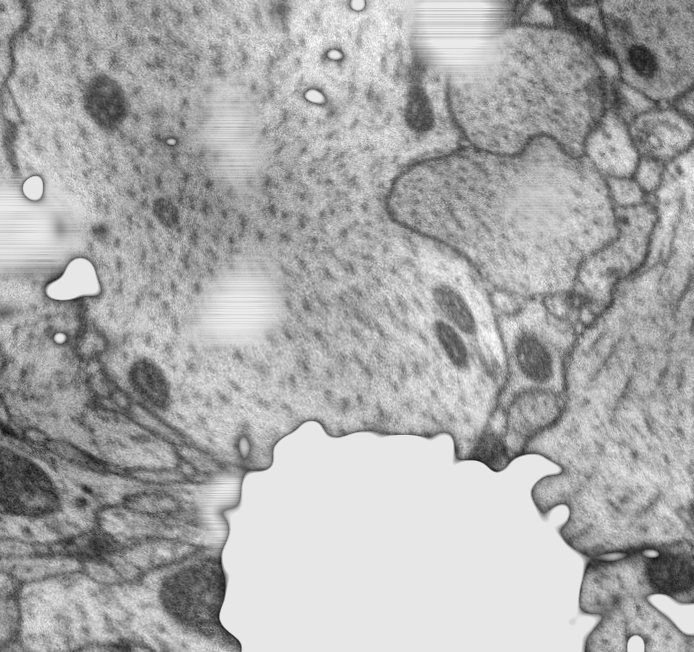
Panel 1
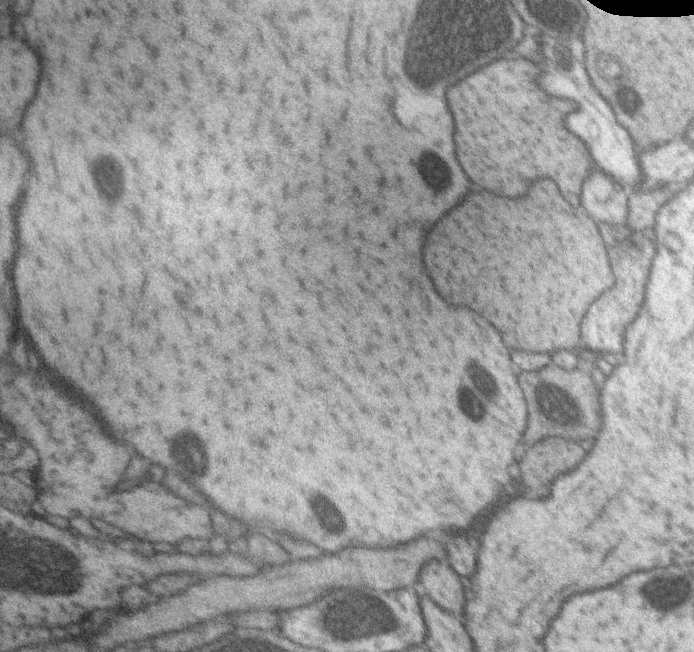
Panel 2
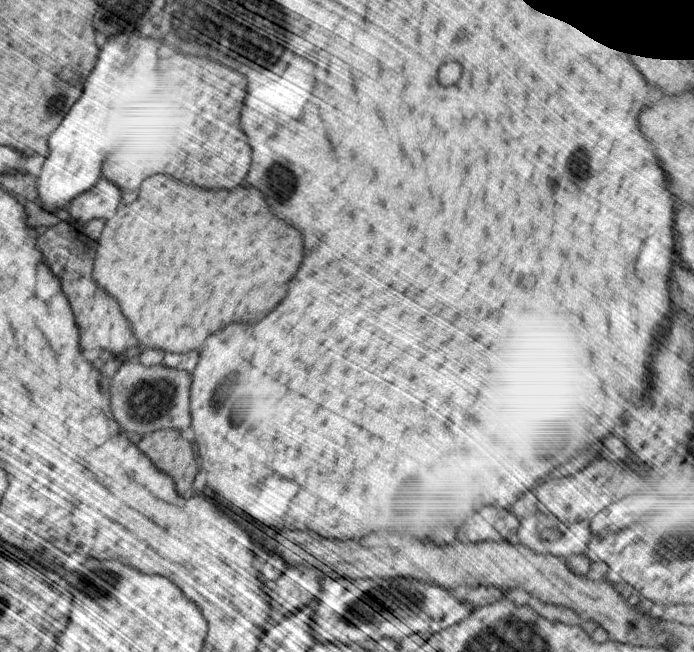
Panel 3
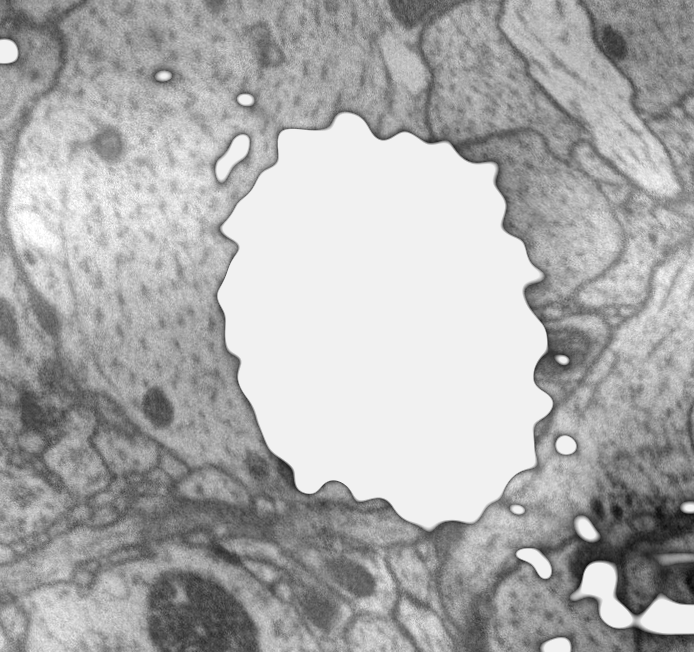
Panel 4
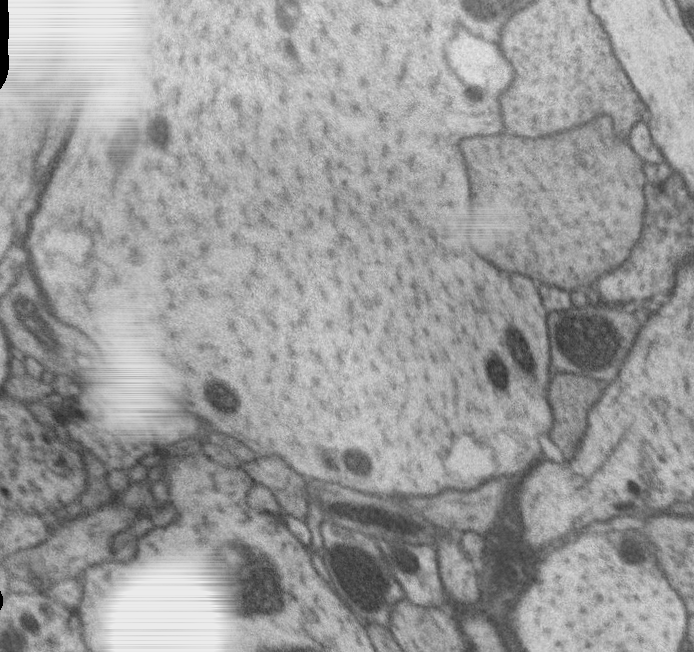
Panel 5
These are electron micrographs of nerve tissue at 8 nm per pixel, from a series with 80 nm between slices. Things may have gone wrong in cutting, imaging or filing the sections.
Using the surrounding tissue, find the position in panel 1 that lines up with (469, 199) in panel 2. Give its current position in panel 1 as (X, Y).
(446, 149)

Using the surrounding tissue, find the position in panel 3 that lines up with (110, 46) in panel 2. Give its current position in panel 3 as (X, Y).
(574, 36)

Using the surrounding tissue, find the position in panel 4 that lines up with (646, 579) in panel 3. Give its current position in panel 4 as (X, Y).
(41, 524)

